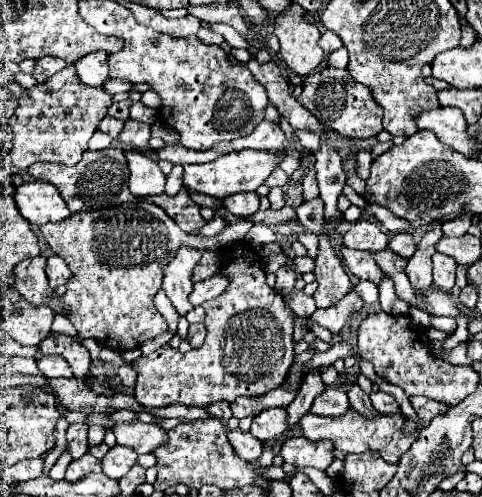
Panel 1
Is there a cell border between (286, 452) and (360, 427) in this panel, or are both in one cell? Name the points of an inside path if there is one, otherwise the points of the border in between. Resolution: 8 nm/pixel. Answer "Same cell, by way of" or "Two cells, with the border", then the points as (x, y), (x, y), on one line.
Two cells, with the border (301, 436), (305, 437), (307, 440), (310, 440), (311, 442), (328, 440), (329, 442), (333, 443), (334, 449)

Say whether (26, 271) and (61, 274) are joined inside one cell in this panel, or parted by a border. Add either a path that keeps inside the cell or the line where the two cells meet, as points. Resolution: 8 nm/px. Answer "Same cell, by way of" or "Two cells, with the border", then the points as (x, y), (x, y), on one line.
Two cells, with the border (48, 258), (45, 272), (48, 278), (49, 286), (52, 289), (54, 289)

